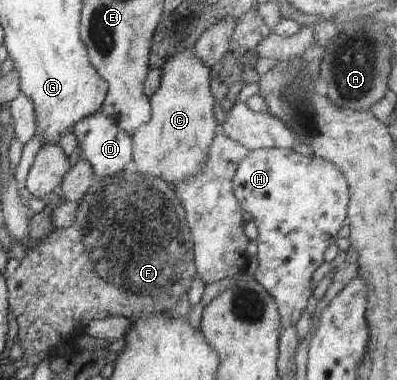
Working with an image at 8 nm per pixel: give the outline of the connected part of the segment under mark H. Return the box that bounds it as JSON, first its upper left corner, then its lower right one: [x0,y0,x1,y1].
[233,148,349,327]

